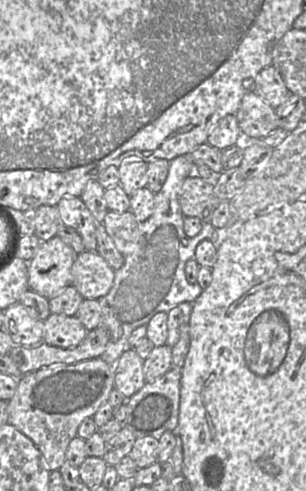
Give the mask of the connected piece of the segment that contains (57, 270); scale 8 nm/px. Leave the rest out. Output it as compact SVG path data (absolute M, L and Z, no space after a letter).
M59 237L42 244L28 263L29 289L51 299L72 284L72 267L78 254Z

